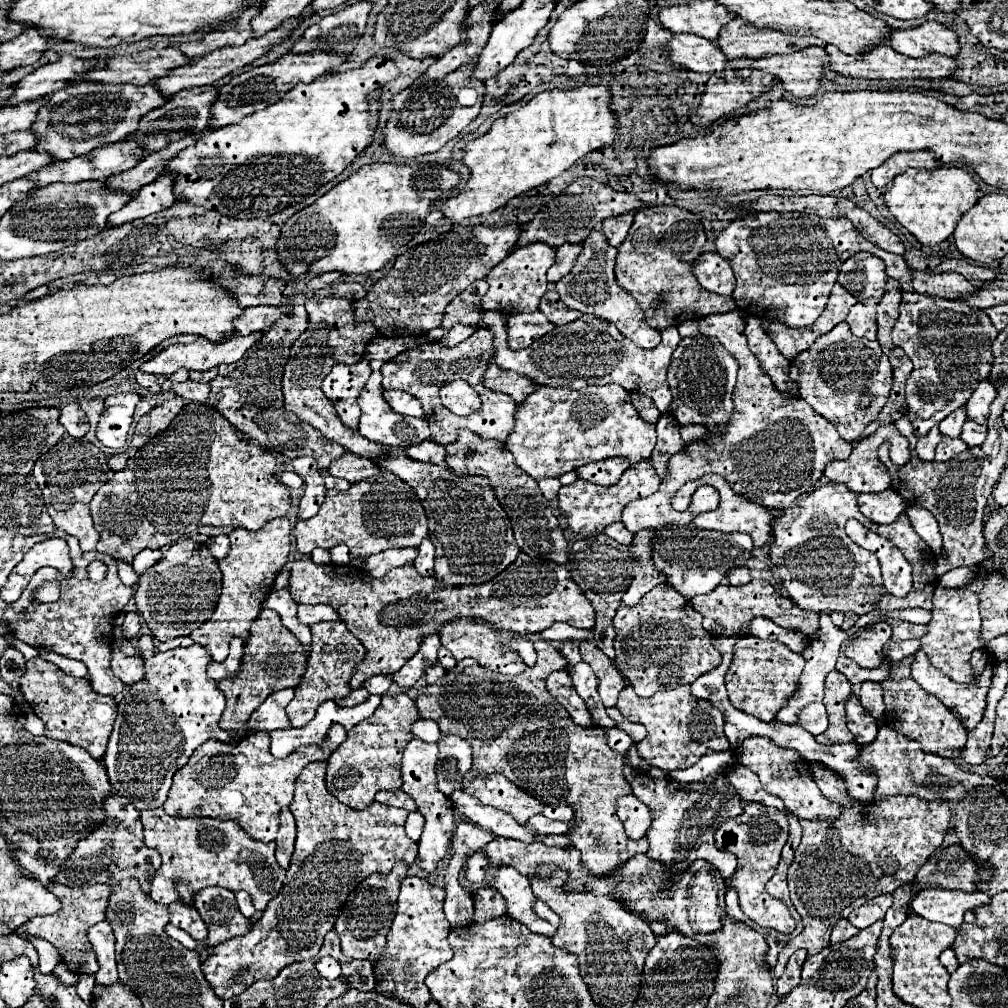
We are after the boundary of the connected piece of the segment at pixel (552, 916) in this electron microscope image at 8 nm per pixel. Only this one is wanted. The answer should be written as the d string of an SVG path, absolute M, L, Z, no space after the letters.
M536 901L534 903L534 913L540 917L540 919L546 919L548 923L552 923L554 927L558 927L560 925L560 919L558 919L558 915L544 903L544 901Z

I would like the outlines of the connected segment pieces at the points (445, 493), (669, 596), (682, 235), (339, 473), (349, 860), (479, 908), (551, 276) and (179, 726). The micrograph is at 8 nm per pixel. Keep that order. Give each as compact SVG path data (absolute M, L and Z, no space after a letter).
M388 449L388 457L378 463L414 487L426 509L430 521L430 541L436 547L434 575L440 589L488 583L516 561L520 549L514 541L510 521L484 477L462 479L452 473L448 475L448 471L440 465L416 463L414 459L408 459L402 449Z
M666 583L648 591L636 607L620 607L614 617L614 627L614 663L638 697L652 697L664 687L690 685L722 663L722 653L712 645L712 635L702 627L702 615Z
M668 205L646 207L636 213L626 241L618 247L614 273L618 285L624 287L646 311L646 321L650 327L660 331L686 319L736 309L734 299L724 299L722 295L702 289L692 275L690 267L700 255L704 243L706 235L694 213Z
M346 451L342 457L334 459L328 467L330 475L334 477L342 477L350 483L356 483L356 481L362 481L362 479L368 479L372 475L378 473L378 467L372 459L366 459L366 457L358 457L350 451Z
M310 763L296 777L294 803L290 805L290 811L296 819L298 837L296 837L296 851L286 871L286 879L284 879L284 887L280 889L280 895L276 895L276 899L268 903L262 919L256 921L246 935L220 943L220 947L214 947L212 955L202 963L202 973L206 981L210 983L216 997L220 997L222 1001L240 995L260 979L274 979L290 963L316 957L322 947L324 935L334 927L344 901L348 899L348 895L358 883L362 883L372 873L390 873L398 861L404 861L408 867L412 867L418 857L418 845L412 839L408 839L404 831L408 811L380 805L376 801L362 811L338 803L338 799L330 795L326 789L324 767L326 763Z
M476 889L474 891L474 921L488 921L506 915L504 897L496 889Z
M564 243L562 247L558 247L556 249L556 261L548 269L548 281L556 283L558 279L562 279L572 269L572 265L574 265L574 261L576 261L578 255L580 255L580 245Z
M192 645L186 649L170 649L166 653L156 653L154 657L146 659L146 679L144 683L136 683L136 687L124 689L124 699L118 703L118 717L114 721L114 729L110 733L108 749L102 757L104 767L108 771L108 779L112 787L128 797L138 811L158 809L164 805L172 775L184 767L192 755L192 751L206 743L208 739L216 739L224 743L241 741L244 737L235 737L233 734L218 727L218 721L224 711L224 693L216 689L216 683L210 681L206 667L210 663L208 651L200 645Z

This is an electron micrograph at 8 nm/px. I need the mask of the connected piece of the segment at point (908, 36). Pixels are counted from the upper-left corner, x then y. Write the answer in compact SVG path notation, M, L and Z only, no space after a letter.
M926 21L920 27L906 31L892 31L892 39L888 39L888 45L908 57L924 57L932 53L956 57L960 51L958 35L936 21Z

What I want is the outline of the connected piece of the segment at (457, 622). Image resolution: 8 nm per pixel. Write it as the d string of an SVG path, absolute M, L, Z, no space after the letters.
M460 617L460 619L452 619L448 621L442 629L440 629L440 641L446 649L452 651L456 661L462 661L466 657L472 657L478 661L478 665L490 669L490 671L498 671L504 675L518 675L526 669L522 657L518 651L510 649L508 645L500 643L496 637L496 629L492 625L488 625L486 621L476 621L474 617Z

